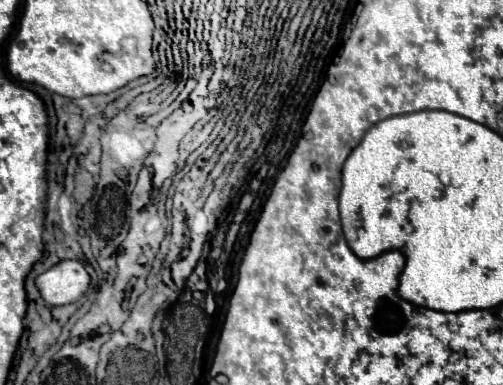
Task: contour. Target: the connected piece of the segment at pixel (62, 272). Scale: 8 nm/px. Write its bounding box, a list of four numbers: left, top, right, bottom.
[36,261,90,307]

